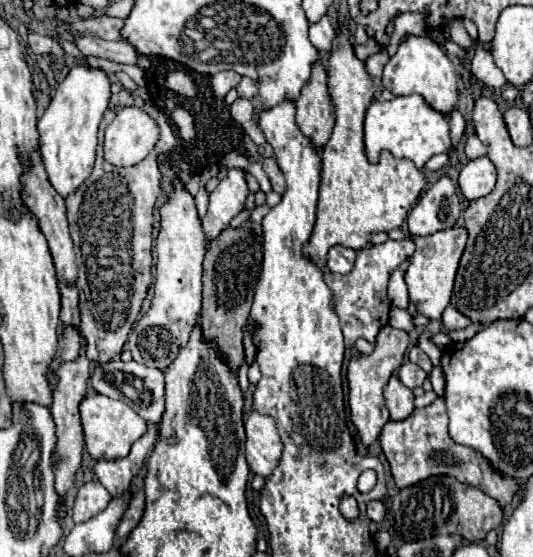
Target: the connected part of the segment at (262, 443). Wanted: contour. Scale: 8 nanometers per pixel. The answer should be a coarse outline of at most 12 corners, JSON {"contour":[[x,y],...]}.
{"contour":[[274,419],[244,421],[248,467],[268,477],[282,453]]}

